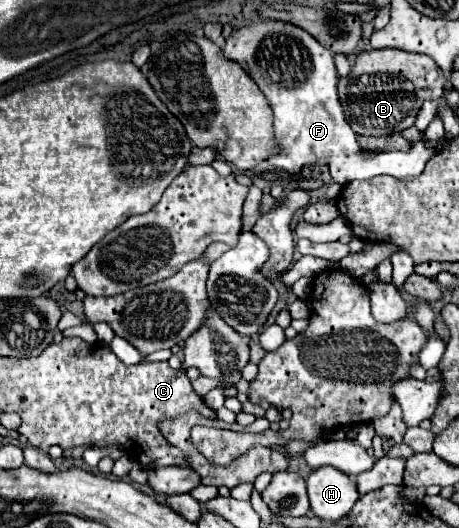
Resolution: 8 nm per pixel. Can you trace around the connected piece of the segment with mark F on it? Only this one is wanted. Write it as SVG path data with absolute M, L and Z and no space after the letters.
M260 20L238 28L226 38L224 56L238 62L248 72L272 106L274 138L278 148L276 154L266 158L266 164L274 170L296 174L304 164L326 160L332 178L342 186L350 180L366 180L378 174L388 174L404 182L418 178L424 172L430 154L440 148L440 142L416 142L410 152L382 152L380 156L366 156L342 112L336 88L338 74L334 52L326 50L318 40L314 40L314 36L294 24Z

